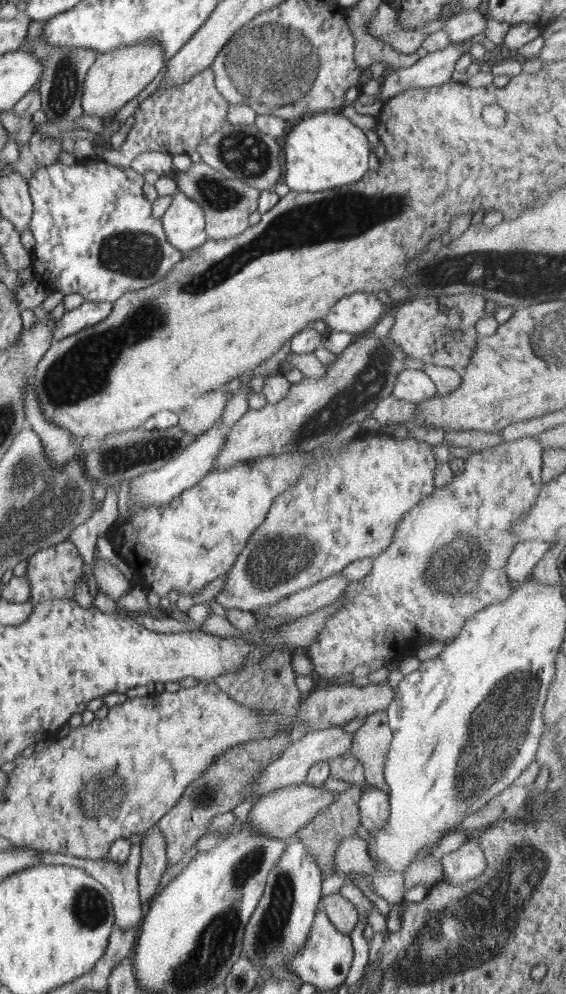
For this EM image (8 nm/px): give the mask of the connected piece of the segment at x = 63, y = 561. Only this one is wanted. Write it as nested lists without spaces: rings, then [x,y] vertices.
[[[70,539],[36,551],[27,559],[27,562],[28,566],[24,576],[29,582],[29,601],[31,603],[54,600],[56,598],[75,598],[77,582],[83,576],[85,560],[77,546]]]

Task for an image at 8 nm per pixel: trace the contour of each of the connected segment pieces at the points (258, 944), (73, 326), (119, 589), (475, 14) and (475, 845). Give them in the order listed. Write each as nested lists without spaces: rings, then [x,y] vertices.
[[[288,840],[278,864],[267,876],[262,898],[252,913],[243,938],[243,954],[256,971],[272,975],[288,971],[289,960],[306,944],[313,918],[320,908],[324,874],[302,840]]]
[[[85,301],[79,308],[64,312],[53,332],[53,342],[98,324],[112,312],[112,302]]]
[[[98,559],[93,566],[94,578],[96,578],[99,590],[115,600],[128,594],[131,579],[126,572],[122,572],[117,566],[105,563]]]
[[[460,9],[458,13],[452,13],[446,18],[443,30],[448,34],[450,43],[464,43],[478,34],[485,34],[487,18],[478,9]]]
[[[477,834],[470,836],[456,851],[442,858],[443,880],[458,885],[476,879],[487,866],[485,854],[479,845]]]

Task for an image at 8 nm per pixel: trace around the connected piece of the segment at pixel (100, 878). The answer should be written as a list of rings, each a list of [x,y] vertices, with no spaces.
[[[141,843],[138,845],[131,845],[131,852],[124,864],[114,863],[108,857],[100,860],[80,859],[70,857],[66,854],[44,852],[39,855],[40,865],[70,865],[72,867],[79,867],[86,871],[90,876],[93,876],[100,884],[103,884],[108,892],[111,894],[111,901],[113,904],[113,911],[115,914],[115,924],[122,930],[130,930],[134,927],[138,928],[138,924],[144,918],[144,910],[142,910],[142,901],[139,893],[138,872],[141,866]]]

